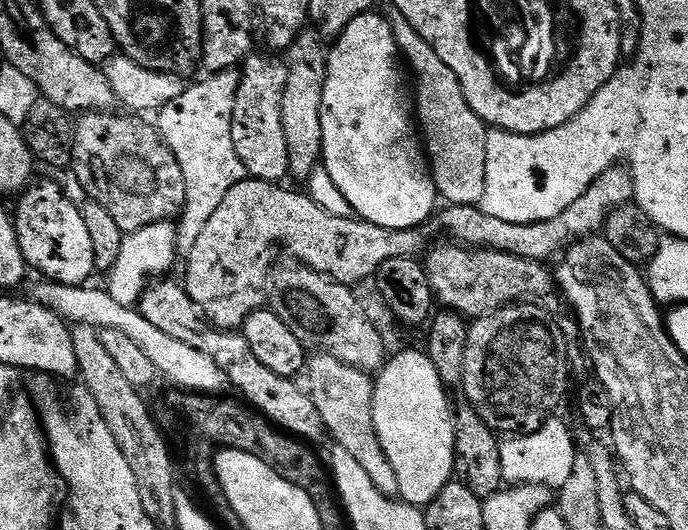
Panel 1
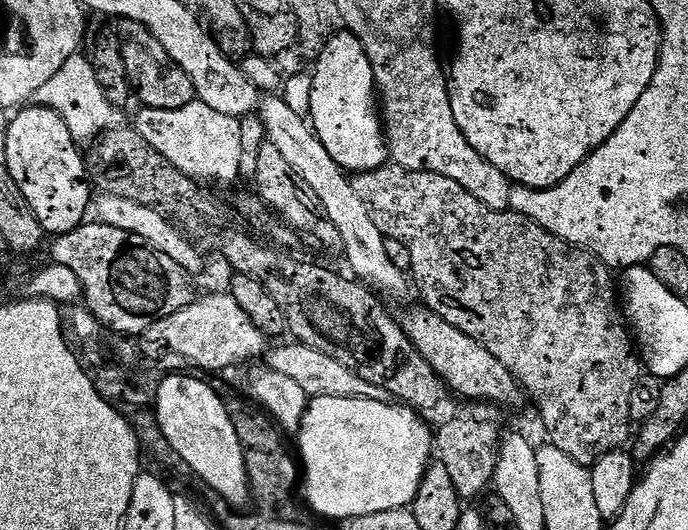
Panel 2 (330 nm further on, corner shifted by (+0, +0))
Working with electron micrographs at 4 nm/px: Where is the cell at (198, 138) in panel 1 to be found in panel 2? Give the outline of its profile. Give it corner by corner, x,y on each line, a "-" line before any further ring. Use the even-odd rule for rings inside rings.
197,100
179,110
141,107
139,111
134,121
136,132
142,134
142,138
176,169
200,182
230,182
239,179
238,159
242,156
239,117
221,114

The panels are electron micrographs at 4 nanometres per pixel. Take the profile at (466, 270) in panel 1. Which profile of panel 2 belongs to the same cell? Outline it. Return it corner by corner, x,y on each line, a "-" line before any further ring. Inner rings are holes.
391,162
384,165
383,168
375,168
369,172
358,172
351,177
354,186
354,194
362,198
362,206
366,206
370,214
370,222
382,230
385,238
397,240
408,246
410,250
410,269
411,279
420,287
420,296
426,307
446,318
450,326
458,326
462,334
470,334
474,342
482,342
510,374
520,383
520,387
536,403
536,408
540,411
540,420
544,423
544,428
549,432
550,443
555,448
570,454
574,462
585,466
591,466
596,463
597,456
604,456
607,452
615,452
625,447
624,443
630,440
630,390
634,390
634,382
642,375
642,360
634,347
633,337
626,327
623,319
616,320
616,296
612,293
612,276
607,264
604,264
597,256
591,252
585,252
583,248
577,248
574,244
568,244
562,238
547,232
537,220
526,218
522,214
513,212
495,212
490,210
478,198
474,198
458,182
446,178
442,174
433,172
415,172
406,170
402,166

